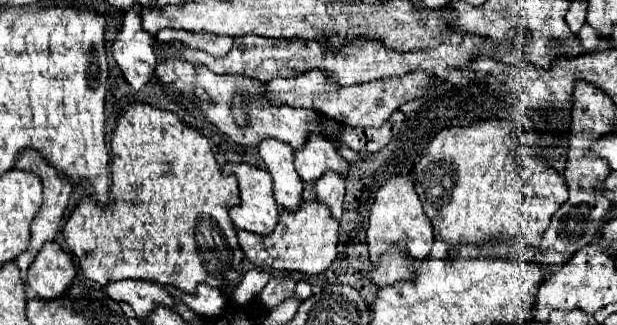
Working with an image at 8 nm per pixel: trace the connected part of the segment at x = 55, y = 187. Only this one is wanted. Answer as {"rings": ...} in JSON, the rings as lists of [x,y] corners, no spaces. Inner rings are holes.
{"rings":[[[24,151],[24,155],[18,155],[16,167],[22,167],[24,171],[32,171],[32,173],[40,175],[43,185],[43,201],[40,210],[31,223],[31,237],[28,247],[24,253],[20,253],[20,255],[16,257],[16,265],[20,267],[20,277],[26,279],[28,265],[34,261],[34,257],[36,257],[44,243],[54,241],[54,237],[56,237],[56,231],[58,231],[58,227],[60,227],[64,209],[66,209],[66,205],[68,205],[68,197],[70,197],[70,193],[72,193],[72,183],[68,183],[68,181],[64,179],[64,175],[60,175],[60,171],[56,171],[56,167],[48,167],[48,163],[44,163],[44,159],[40,159],[40,155],[36,155],[36,151]]]}

